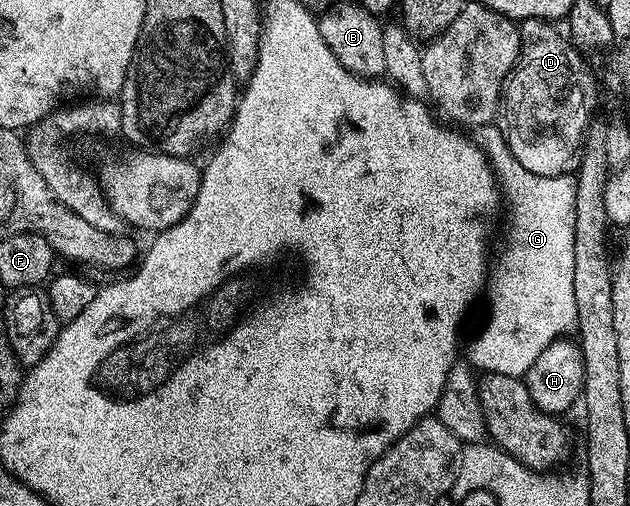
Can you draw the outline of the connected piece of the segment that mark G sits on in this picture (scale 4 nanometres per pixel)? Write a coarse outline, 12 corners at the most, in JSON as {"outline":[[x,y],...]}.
{"outline":[[479,125],[508,204],[469,361],[523,377],[576,327],[576,182]]}

